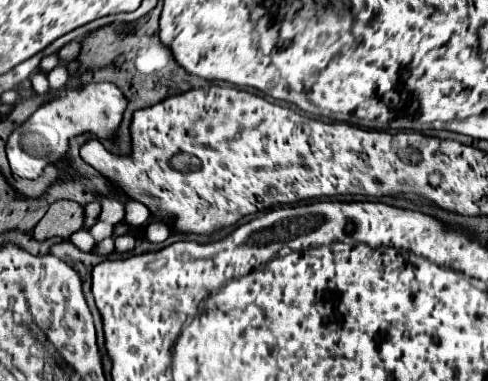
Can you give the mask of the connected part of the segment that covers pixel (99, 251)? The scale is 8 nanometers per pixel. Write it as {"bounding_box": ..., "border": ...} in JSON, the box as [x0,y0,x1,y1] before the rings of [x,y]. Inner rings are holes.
{"bounding_box":[93,237,115,255],"border":[[[107,237],[107,239],[103,239],[103,241],[99,241],[99,243],[95,243],[95,247],[93,247],[93,253],[95,255],[111,255],[115,251],[115,241],[113,241],[113,237]]]}

